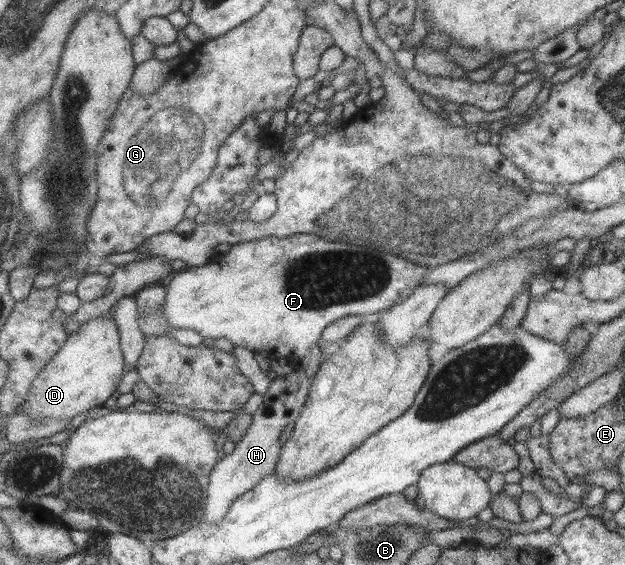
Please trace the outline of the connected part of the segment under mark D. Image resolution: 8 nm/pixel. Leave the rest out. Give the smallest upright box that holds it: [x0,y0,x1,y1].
[21,317,126,421]

